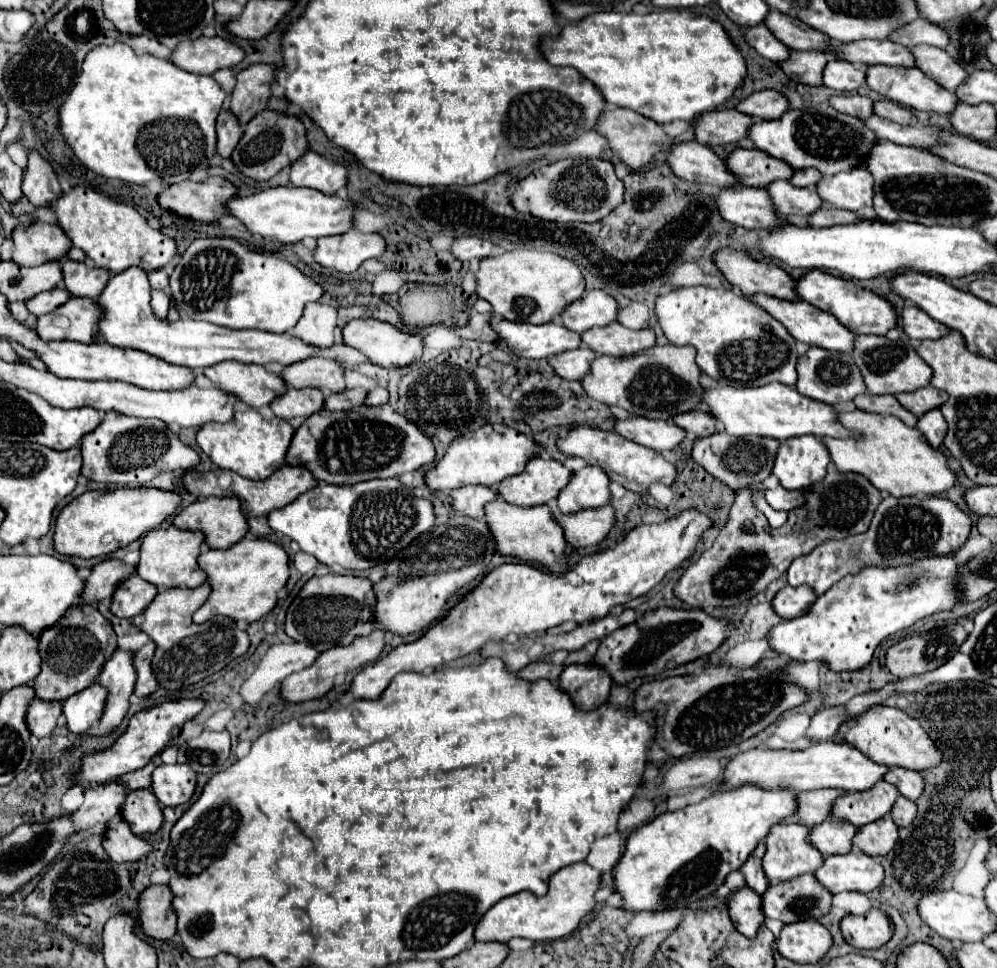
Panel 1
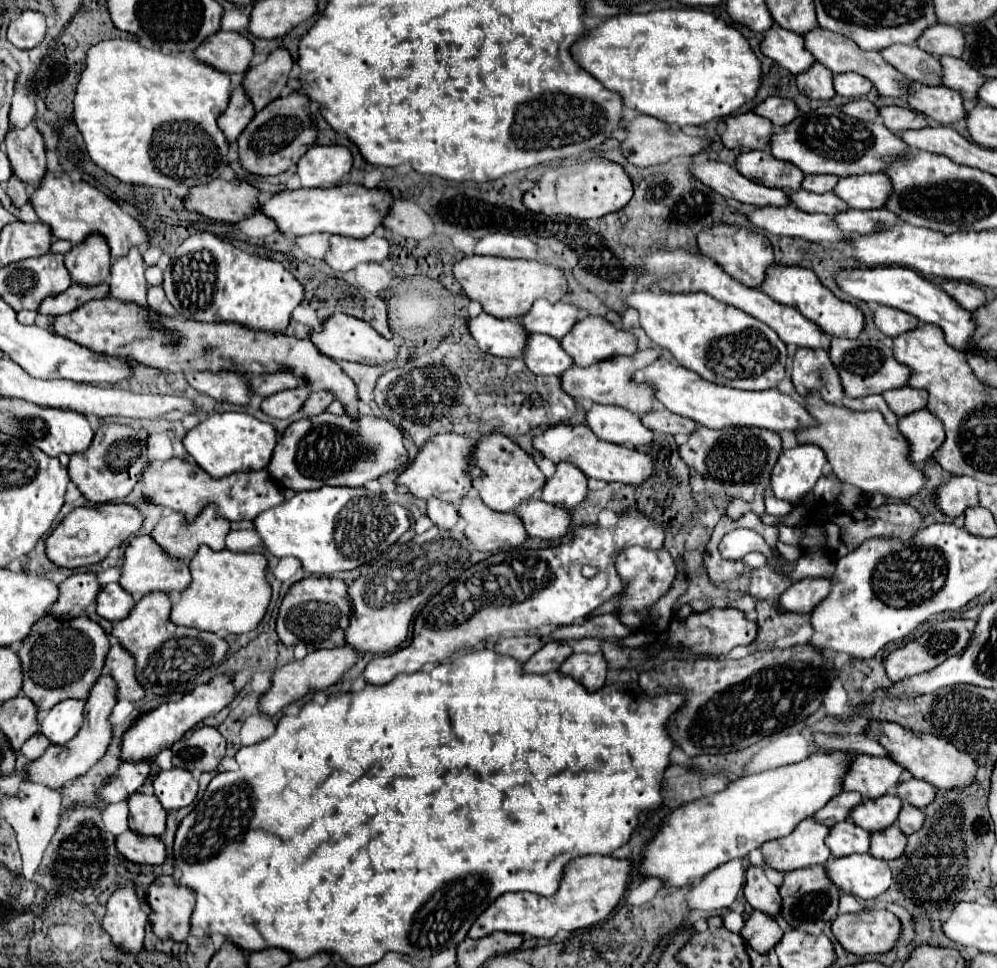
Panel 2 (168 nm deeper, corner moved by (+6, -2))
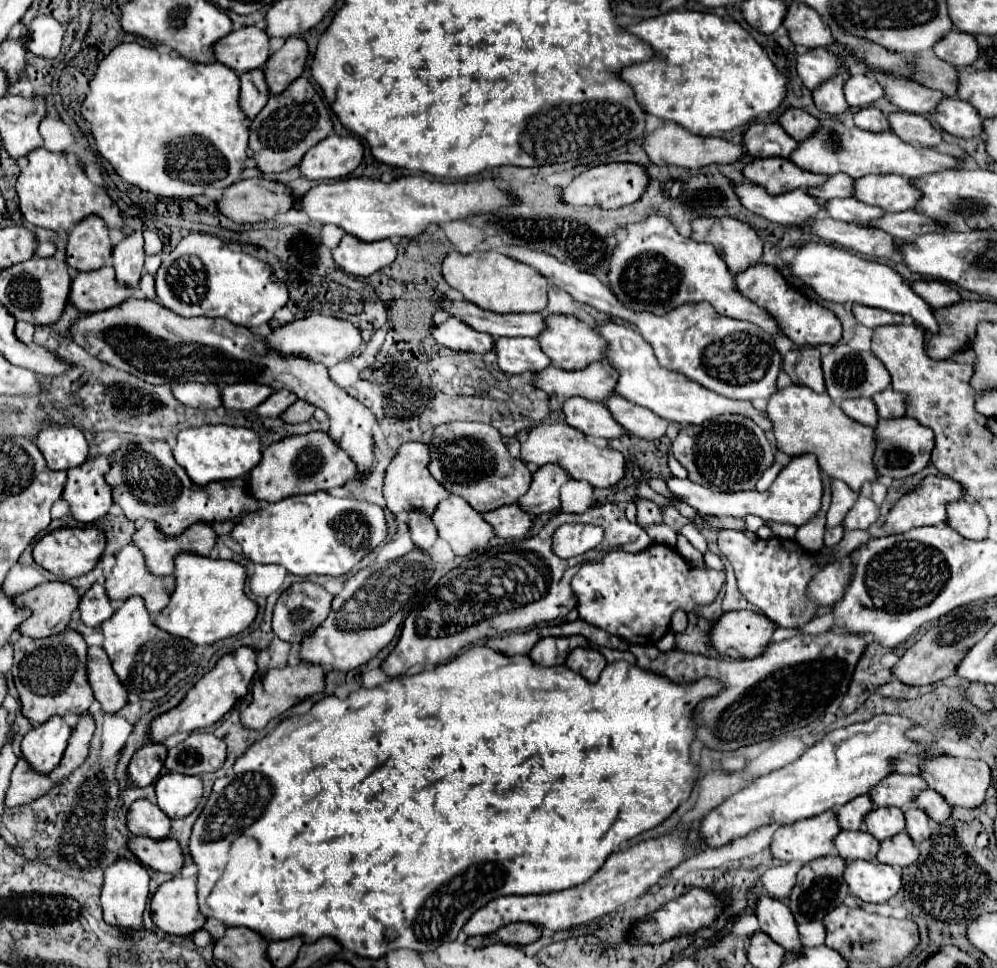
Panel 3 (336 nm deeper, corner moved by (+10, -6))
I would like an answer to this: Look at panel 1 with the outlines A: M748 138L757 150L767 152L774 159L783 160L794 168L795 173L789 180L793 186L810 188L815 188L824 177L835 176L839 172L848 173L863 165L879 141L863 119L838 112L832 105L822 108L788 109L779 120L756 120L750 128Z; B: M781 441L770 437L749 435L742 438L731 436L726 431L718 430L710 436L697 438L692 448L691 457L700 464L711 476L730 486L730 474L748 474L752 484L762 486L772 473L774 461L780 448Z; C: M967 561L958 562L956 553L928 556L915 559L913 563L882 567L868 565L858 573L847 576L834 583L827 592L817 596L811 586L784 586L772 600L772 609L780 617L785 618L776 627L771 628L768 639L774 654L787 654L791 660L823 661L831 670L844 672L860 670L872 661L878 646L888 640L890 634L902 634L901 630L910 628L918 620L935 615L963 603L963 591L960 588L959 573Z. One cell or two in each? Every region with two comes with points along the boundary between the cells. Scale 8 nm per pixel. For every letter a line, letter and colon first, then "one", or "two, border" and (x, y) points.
A: two, border (795, 171), (811, 167), (818, 170), (824, 176)
B: one
C: two, border (818, 596), (801, 615), (785, 619)

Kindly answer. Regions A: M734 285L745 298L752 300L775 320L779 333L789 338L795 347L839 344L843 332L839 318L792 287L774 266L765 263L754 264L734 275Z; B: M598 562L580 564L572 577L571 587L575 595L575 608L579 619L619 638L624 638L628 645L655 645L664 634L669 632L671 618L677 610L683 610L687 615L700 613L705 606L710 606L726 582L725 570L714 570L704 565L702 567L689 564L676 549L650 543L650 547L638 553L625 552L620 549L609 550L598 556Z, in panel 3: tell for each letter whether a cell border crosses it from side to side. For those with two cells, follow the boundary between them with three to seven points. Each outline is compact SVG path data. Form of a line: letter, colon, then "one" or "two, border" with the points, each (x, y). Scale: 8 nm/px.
A: one
B: one

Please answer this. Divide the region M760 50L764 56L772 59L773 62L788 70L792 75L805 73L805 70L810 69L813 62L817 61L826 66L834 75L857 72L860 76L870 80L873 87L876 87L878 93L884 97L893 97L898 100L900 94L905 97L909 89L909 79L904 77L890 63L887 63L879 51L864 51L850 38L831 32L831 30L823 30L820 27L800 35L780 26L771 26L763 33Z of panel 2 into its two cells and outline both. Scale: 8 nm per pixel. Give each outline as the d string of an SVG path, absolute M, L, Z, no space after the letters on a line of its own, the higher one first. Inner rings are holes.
M771 26L763 33L760 50L764 56L773 60L792 75L805 73L815 62L814 55L805 49L800 34Z
M820 27L813 28L813 30L801 34L801 36L805 42L805 49L814 55L815 61L826 66L834 75L845 72L857 72L860 76L870 80L881 96L893 97L898 100L900 99L900 94L902 94L902 97L907 95L909 79L904 77L890 63L887 63L879 51L864 51L850 38L831 32L831 30L823 30Z

